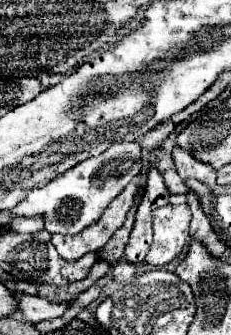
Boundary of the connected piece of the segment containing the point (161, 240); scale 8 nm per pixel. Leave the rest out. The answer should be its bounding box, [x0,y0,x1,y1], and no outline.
[148,205,190,267]

